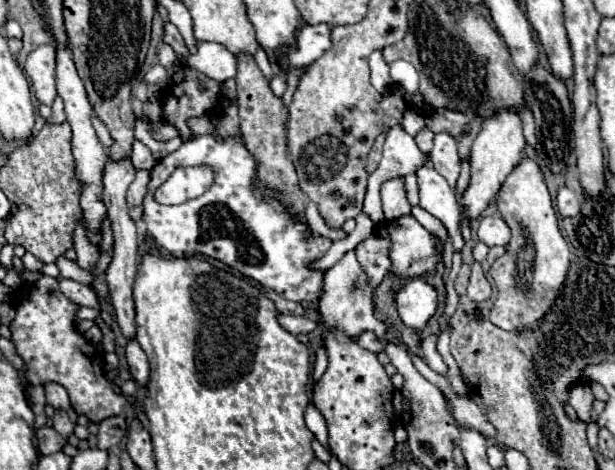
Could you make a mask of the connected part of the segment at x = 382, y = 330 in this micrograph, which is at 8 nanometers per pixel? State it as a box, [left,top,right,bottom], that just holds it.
[320,251,388,343]

